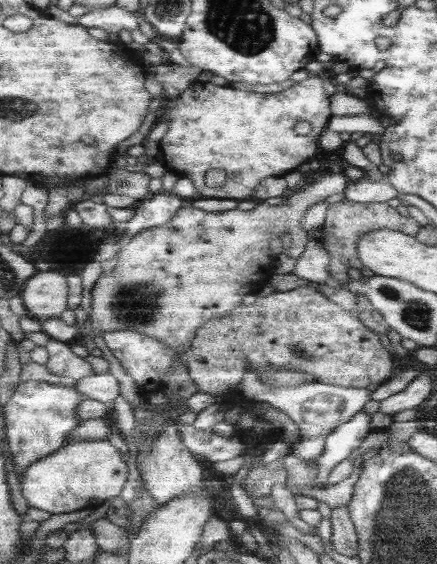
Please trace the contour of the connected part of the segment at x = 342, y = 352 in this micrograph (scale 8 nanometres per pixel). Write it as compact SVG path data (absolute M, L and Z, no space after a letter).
M307 285L289 291L274 291L256 299L251 305L240 305L228 316L213 318L196 333L183 359L199 391L215 397L231 394L243 380L248 367L260 376L262 373L275 374L277 370L290 369L312 375L324 384L368 388L370 384L382 385L390 380L401 366L397 364L393 353L384 348L379 334L362 324L356 313L344 310L322 292Z

